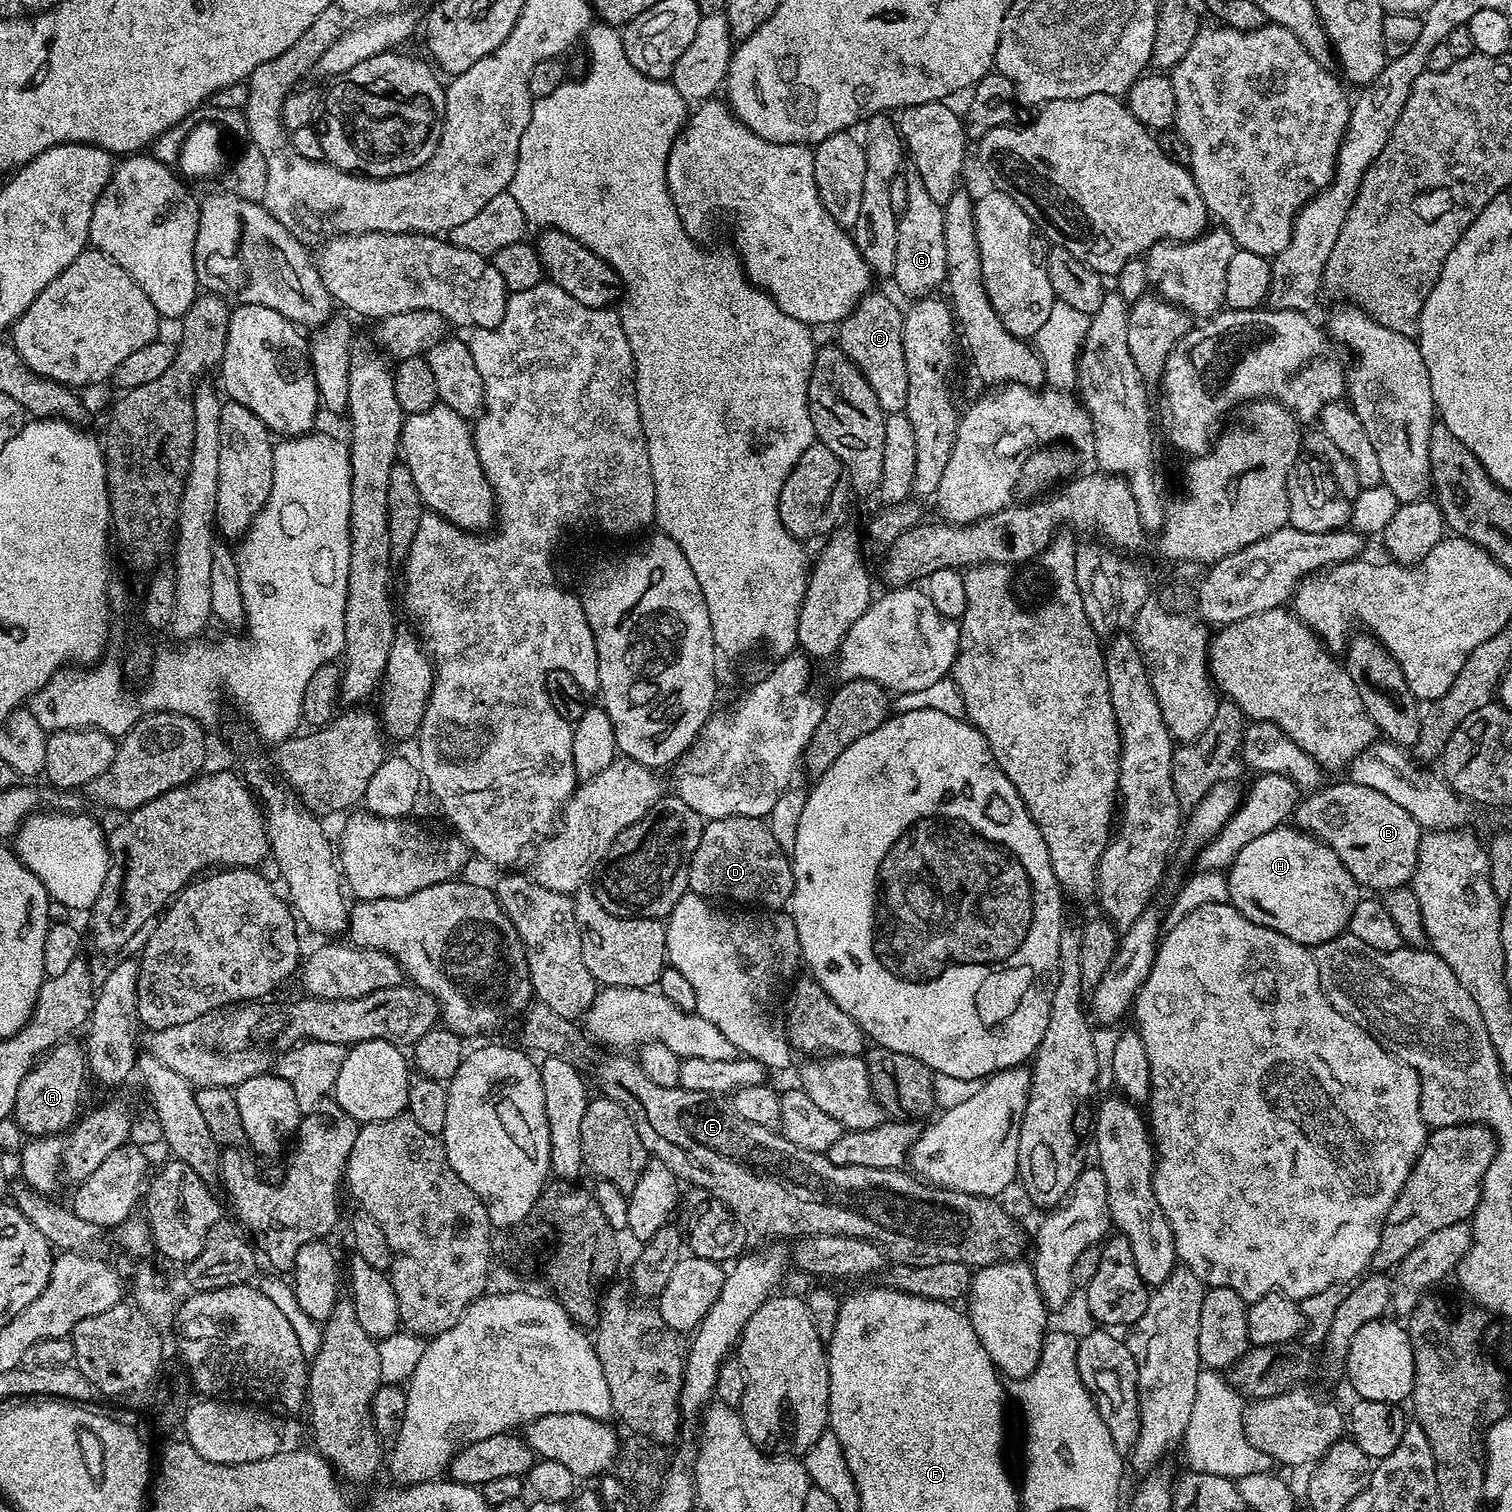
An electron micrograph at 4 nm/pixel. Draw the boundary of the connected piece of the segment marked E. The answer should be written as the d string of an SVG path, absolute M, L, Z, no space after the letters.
M604 1054L596 1060L596 1080L600 1083L600 1088L607 1099L618 1102L623 1106L632 1120L638 1126L638 1134L642 1138L642 1146L655 1159L662 1161L681 1181L689 1180L692 1184L697 1184L701 1193L707 1194L720 1200L742 1222L742 1226L753 1237L756 1236L792 1236L791 1238L803 1238L805 1236L849 1236L850 1238L862 1238L872 1240L884 1249L887 1257L897 1264L909 1264L910 1266L938 1266L938 1262L958 1262L966 1264L975 1270L985 1268L987 1264L998 1264L1001 1260L1014 1260L1023 1257L1024 1252L1024 1232L1012 1221L1012 1216L991 1196L975 1196L974 1194L962 1194L958 1190L949 1188L939 1188L936 1184L929 1184L927 1180L920 1179L919 1176L908 1170L898 1168L887 1168L878 1170L874 1166L838 1166L830 1162L828 1155L814 1150L802 1150L802 1146L794 1146L786 1137L780 1135L779 1131L757 1126L755 1122L746 1122L742 1114L738 1114L732 1109L731 1103L723 1095L711 1092L695 1092L686 1090L682 1087L667 1088L658 1086L655 1082L650 1082L646 1074L640 1069L639 1063L632 1060L628 1054Z

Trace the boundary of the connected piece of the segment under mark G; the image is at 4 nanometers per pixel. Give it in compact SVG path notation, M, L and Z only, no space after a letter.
M915 170L903 173L906 178L906 210L896 221L898 226L898 254L894 258L891 279L896 280L896 288L904 296L928 298L945 287L948 279L946 270L946 226L944 225L944 205L934 202L926 191L922 178Z

